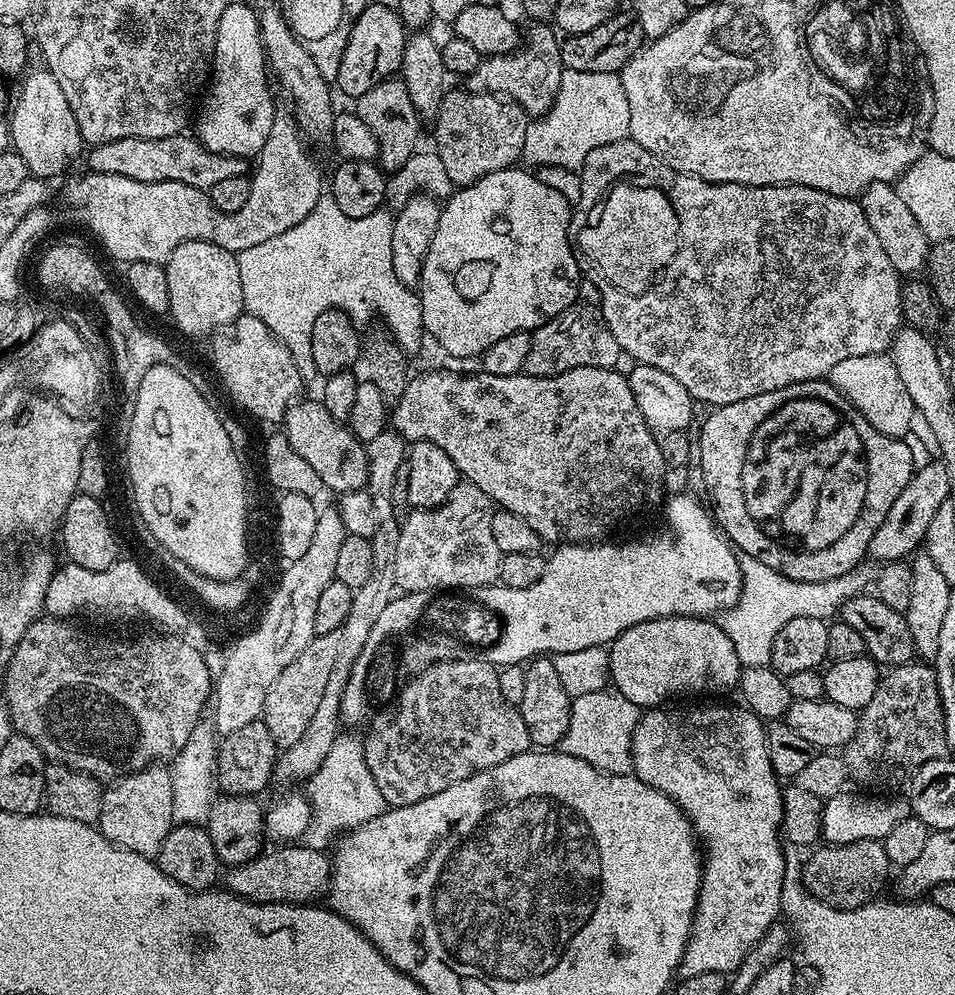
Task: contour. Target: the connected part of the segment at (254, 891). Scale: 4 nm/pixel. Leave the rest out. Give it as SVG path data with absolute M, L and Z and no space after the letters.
M300 842L273 848L276 848L273 852L261 851L250 862L229 867L222 876L223 887L259 904L306 904L315 901L315 896L327 889L332 879L332 861L324 852L305 848Z

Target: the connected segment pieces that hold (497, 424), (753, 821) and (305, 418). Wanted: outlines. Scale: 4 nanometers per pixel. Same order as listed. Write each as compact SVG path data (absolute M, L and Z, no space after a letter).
M578 366L574 370L566 370L562 374L553 376L499 376L483 370L463 376L460 372L424 372L421 376L413 375L404 387L404 393L396 401L390 412L390 424L394 431L405 441L429 440L434 446L442 446L446 454L454 462L457 473L467 483L478 486L478 490L485 492L493 505L503 511L518 514L530 525L530 530L538 534L541 541L552 543L552 546L566 544L591 544L605 539L604 536L623 516L636 512L645 504L652 508L664 496L664 472L666 465L662 458L662 450L658 450L656 433L642 418L642 410L638 410L638 402L634 398L634 390L630 390L627 375L616 368L595 368L594 366Z
M728 704L672 707L649 708L641 715L632 739L632 772L637 780L654 786L654 790L673 800L692 823L697 841L702 842L700 893L679 979L707 972L732 974L742 966L752 947L777 923L776 915L784 900L785 845L780 831L784 805L782 780L770 762L765 721L748 708L731 708Z
M297 399L288 405L282 421L282 434L294 450L322 478L324 488L333 494L358 490L367 485L367 450L352 429L336 420L319 399Z

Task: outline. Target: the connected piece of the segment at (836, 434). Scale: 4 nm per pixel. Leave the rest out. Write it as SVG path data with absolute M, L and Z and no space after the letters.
M824 378L782 386L782 390L770 390L766 394L754 394L754 398L742 398L742 402L722 404L713 407L709 412L712 413L705 418L704 425L700 428L700 440L698 436L700 472L704 475L704 488L712 499L710 508L717 525L722 529L723 535L741 553L758 554L760 559L766 562L766 566L770 566L770 570L778 570L786 574L786 578L806 582L822 582L830 578L838 578L838 574L846 574L854 570L854 566L862 563L869 555L870 542L878 526L882 526L884 516L890 510L894 498L898 498L898 494L902 494L902 490L910 482L914 471L911 443L874 430L874 426L866 422L862 413Z

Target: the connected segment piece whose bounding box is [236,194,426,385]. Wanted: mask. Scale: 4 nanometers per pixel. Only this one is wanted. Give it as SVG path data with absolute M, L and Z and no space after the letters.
M324 194L298 226L290 226L283 234L238 253L236 261L238 274L242 274L247 315L266 322L290 350L305 385L318 380L310 354L314 318L331 308L346 313L357 326L380 315L391 339L406 354L418 351L420 343L426 340L420 297L394 274L390 250L393 217L391 211L381 210L366 214L366 218L346 218L338 210L338 202Z

